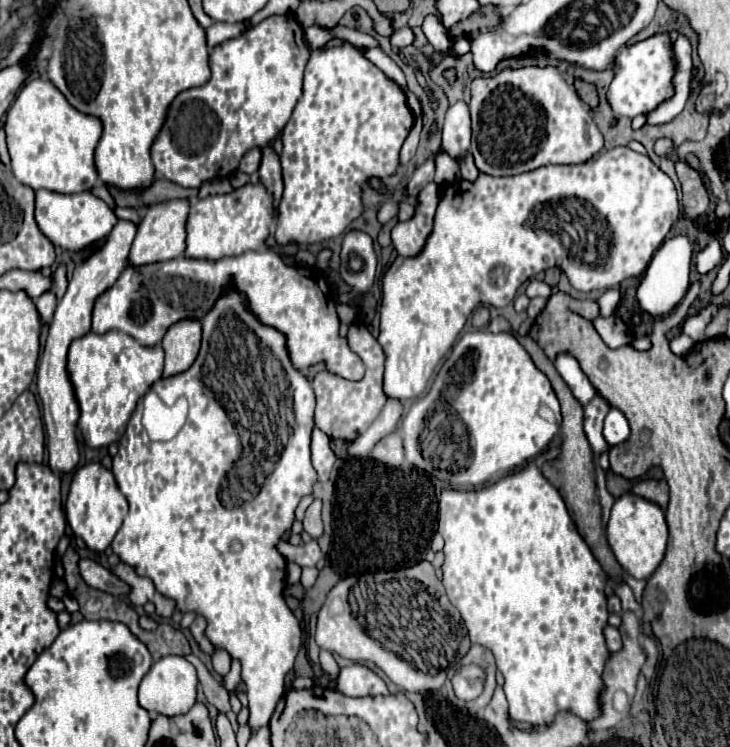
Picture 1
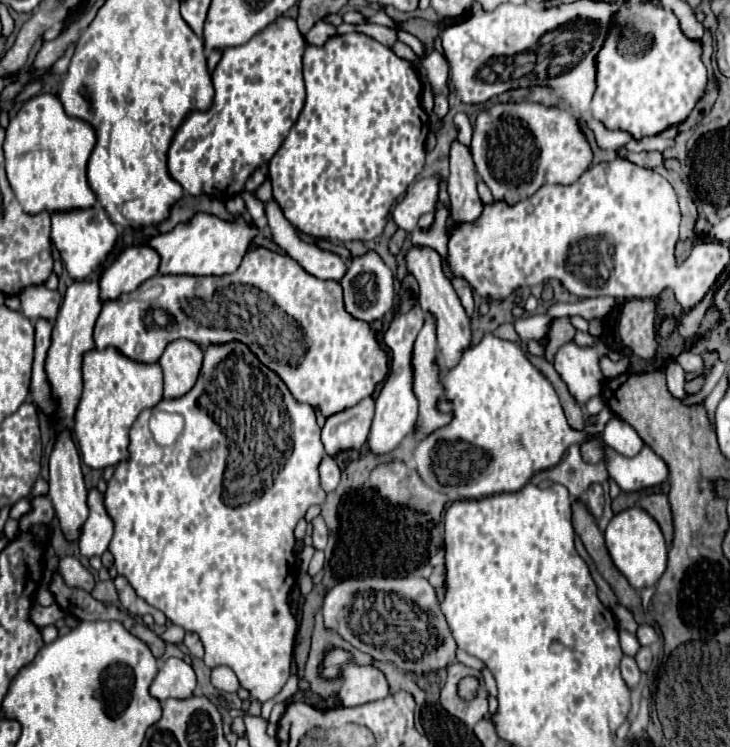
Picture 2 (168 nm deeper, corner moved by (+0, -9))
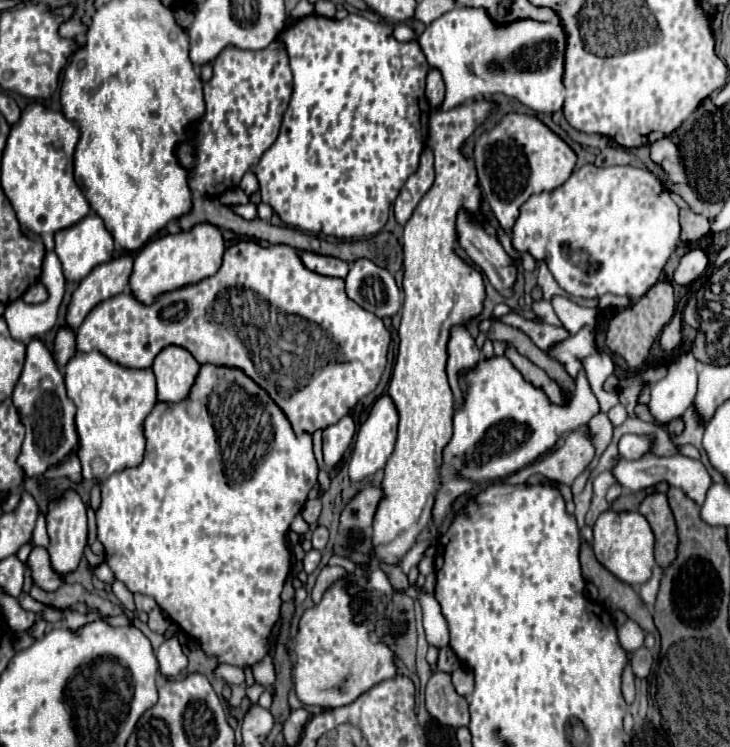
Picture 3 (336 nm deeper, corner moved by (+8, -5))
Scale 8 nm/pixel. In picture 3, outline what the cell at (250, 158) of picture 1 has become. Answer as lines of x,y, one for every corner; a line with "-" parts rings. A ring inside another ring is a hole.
247,171
245,175
243,175
243,179
241,179
241,183
239,183
239,187
247,193
247,195
253,195
255,191
257,191
257,177
251,173
251,171

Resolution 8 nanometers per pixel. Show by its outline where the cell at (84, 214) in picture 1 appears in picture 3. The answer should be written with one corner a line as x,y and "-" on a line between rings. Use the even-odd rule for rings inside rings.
97,213
85,215
75,225
61,229
55,233
55,253
63,265
63,275
67,281
81,281
89,275
89,271
101,263
107,263
113,253
113,237
105,229
103,219

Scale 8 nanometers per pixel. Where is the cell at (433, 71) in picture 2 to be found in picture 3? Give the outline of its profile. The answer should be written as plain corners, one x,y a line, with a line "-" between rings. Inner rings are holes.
429,69
427,73
427,99
433,107
439,107
445,95
445,85
441,79
441,73
437,69

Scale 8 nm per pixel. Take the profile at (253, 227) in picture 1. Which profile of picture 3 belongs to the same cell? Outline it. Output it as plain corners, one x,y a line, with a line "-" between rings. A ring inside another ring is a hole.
199,223
189,231
179,231
173,235
153,239
135,253
135,265
129,287
135,293
135,297
139,297
139,301
151,301
151,297
159,297
159,293
179,289
183,285
201,281
203,277
215,275
223,265
223,253
223,233
217,225
211,223

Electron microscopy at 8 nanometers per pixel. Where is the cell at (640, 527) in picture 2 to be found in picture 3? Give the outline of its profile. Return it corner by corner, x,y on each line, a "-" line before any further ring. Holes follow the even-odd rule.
605,511
599,515
593,527
593,551
601,565
605,565
615,577
629,585
641,585
651,577
651,569
655,565
653,559
653,545
655,537
647,519
639,511

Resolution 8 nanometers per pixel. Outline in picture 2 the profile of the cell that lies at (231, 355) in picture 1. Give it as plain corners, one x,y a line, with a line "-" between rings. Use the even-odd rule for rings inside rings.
233,341
225,345
211,345
205,351
205,361
199,373
199,379
195,387
185,393
179,399
169,399
161,401
159,409
167,409
167,413
183,413
185,427
175,441
175,445
169,445
167,449
155,445
155,439
151,437
151,431
147,429
147,411
139,415
139,419
131,427
131,459
129,463
119,463
115,467
113,479
107,483
105,491
105,509
109,517
113,519
113,539
111,539
111,553
115,557
115,567
121,577
129,581
129,585
135,589
139,597
143,597
149,605
161,609
167,619
171,619
175,625
181,625
187,631
195,631
201,637
201,643
205,647
205,665
207,667
219,667
227,665
235,671
235,675
241,681
241,687
245,687
251,693
251,699
259,699
265,703
267,699
275,697
285,681
291,675
291,663
293,663
293,643
295,643
295,633
297,633
297,621
289,613
289,591
295,583
297,577
297,559
293,553
295,547
295,537
293,529
301,517
305,517
305,511
311,505
321,505
325,501
325,491
319,485
319,463
325,455
323,443
319,439
321,429
315,421
315,411
309,405
297,403
285,383
269,371
259,359
249,351
247,345

